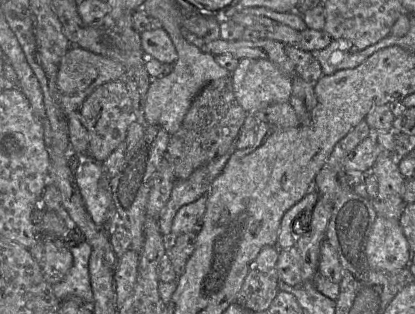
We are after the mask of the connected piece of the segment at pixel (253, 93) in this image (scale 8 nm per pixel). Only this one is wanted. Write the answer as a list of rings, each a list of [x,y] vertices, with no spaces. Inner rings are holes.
[[[240,59],[238,67],[230,75],[234,95],[248,114],[272,103],[289,102],[291,79],[269,60]]]

